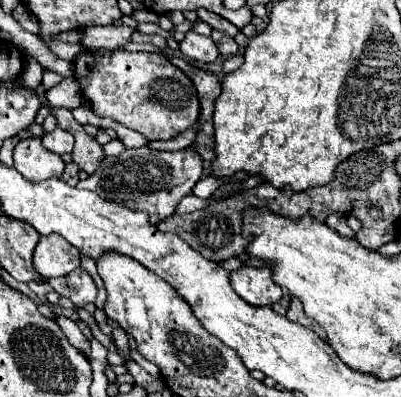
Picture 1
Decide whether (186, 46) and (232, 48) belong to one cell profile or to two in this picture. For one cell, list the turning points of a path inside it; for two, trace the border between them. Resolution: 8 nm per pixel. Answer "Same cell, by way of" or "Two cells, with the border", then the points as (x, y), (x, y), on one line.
Two cells, with the border (211, 36), (212, 41), (214, 41), (216, 47), (218, 48), (219, 55)

